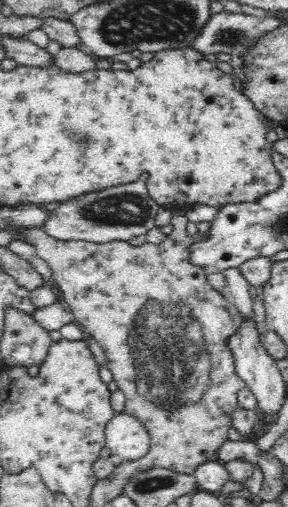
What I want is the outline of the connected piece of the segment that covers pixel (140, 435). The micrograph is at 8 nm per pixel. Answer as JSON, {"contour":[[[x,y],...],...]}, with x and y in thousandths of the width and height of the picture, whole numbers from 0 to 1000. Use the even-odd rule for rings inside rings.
{"contour":[[[434,813],[396,815],[358,848],[365,880],[434,913],[490,903],[517,884],[517,858],[497,834]]]}

